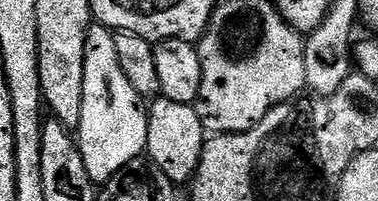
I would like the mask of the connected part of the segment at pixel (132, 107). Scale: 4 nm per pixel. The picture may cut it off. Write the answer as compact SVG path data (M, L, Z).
M100 24L90 25L85 45L83 60L83 116L75 127L75 137L81 148L83 164L87 164L87 172L91 180L104 184L111 180L124 166L138 161L145 154L147 144L147 120L149 115L143 105L143 99L135 88L131 88L127 76L123 76L123 68L119 68L119 56L116 55L114 31Z

